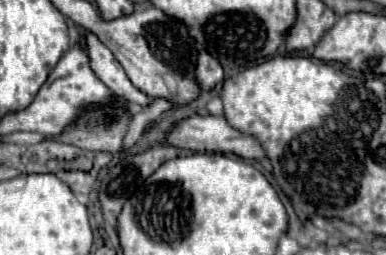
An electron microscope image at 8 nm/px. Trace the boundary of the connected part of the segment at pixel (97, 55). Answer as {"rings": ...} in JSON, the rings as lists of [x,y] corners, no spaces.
{"rings":[[[87,34],[85,38],[87,42],[87,52],[91,58],[91,66],[93,72],[119,96],[123,96],[129,102],[135,102],[139,106],[149,106],[151,98],[141,92],[139,88],[135,88],[129,80],[129,76],[125,74],[123,66],[117,62],[117,58],[113,56],[113,52],[95,36],[95,34]]]}

